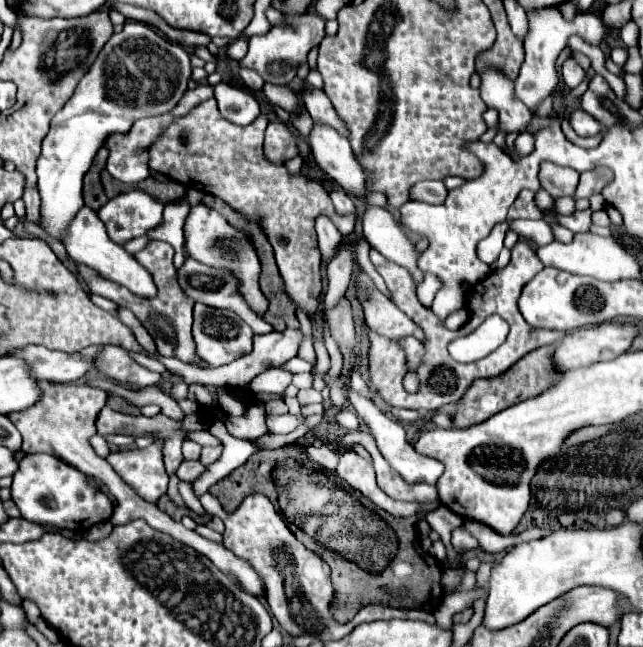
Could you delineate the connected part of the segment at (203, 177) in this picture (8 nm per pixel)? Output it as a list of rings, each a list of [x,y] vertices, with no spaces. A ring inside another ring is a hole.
[[[210,98],[198,104],[198,108],[194,108],[186,118],[180,118],[174,126],[164,130],[158,142],[150,148],[150,168],[180,182],[188,190],[196,188],[220,198],[234,212],[260,224],[274,248],[276,264],[286,284],[286,294],[296,302],[296,306],[302,306],[312,314],[318,310],[318,298],[322,292],[314,218],[318,214],[326,214],[338,226],[340,234],[350,236],[354,232],[358,212],[354,210],[340,216],[322,184],[306,178],[304,174],[290,176],[286,166],[268,162],[262,152],[268,122],[268,116],[260,114],[252,124],[236,126],[222,118],[216,108],[216,100]]]

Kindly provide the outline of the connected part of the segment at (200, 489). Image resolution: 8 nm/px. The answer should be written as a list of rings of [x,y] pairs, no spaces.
[[[216,420],[210,430],[214,430],[214,432],[218,434],[218,438],[222,438],[224,450],[222,450],[220,458],[218,458],[216,462],[208,464],[206,470],[192,482],[192,488],[194,488],[196,498],[200,498],[204,492],[208,492],[208,488],[210,488],[212,484],[216,484],[218,480],[226,478],[232,470],[236,470],[240,464],[244,464],[244,462],[250,458],[250,454],[254,454],[254,452],[258,450],[250,440],[234,438],[234,436],[226,430],[224,422],[220,422],[220,420]]]

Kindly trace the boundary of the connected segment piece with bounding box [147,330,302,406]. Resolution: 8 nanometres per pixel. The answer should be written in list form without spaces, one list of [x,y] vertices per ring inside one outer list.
[[[284,330],[284,332],[270,332],[270,334],[254,336],[254,340],[252,340],[252,342],[254,342],[252,352],[248,352],[248,354],[240,356],[238,360],[234,360],[234,362],[230,362],[230,364],[226,364],[226,366],[222,366],[222,368],[201,369],[199,367],[186,364],[174,357],[164,357],[157,352],[153,354],[148,353],[147,356],[161,362],[171,373],[178,374],[182,377],[183,381],[189,386],[188,398],[191,401],[200,406],[211,406],[214,403],[214,399],[212,398],[210,392],[201,385],[226,386],[226,388],[246,386],[246,384],[250,384],[250,380],[252,380],[254,376],[258,376],[260,372],[268,370],[270,366],[280,366],[280,364],[284,364],[286,360],[294,358],[294,356],[296,356],[296,350],[298,350],[300,340],[302,340],[300,330]]]

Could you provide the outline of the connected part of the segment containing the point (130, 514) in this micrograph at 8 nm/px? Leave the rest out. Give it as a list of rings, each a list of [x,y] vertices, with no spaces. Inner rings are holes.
[[[40,382],[40,390],[42,396],[40,400],[20,412],[10,412],[8,418],[10,422],[14,422],[14,426],[18,428],[18,432],[22,434],[22,452],[26,454],[36,454],[36,452],[46,452],[46,454],[54,454],[56,458],[62,458],[64,462],[68,462],[70,466],[78,468],[84,474],[92,474],[110,494],[112,498],[118,502],[118,506],[114,508],[114,514],[110,518],[112,524],[122,524],[122,522],[130,522],[130,520],[144,520],[148,526],[170,534],[172,538],[178,538],[180,542],[192,546],[194,550],[202,552],[204,556],[208,556],[212,560],[212,564],[216,568],[220,568],[224,574],[234,576],[242,590],[248,594],[264,594],[264,586],[258,578],[258,574],[254,574],[254,570],[240,560],[238,556],[234,556],[230,550],[226,550],[222,544],[206,540],[202,536],[198,536],[194,530],[188,530],[182,526],[182,522],[174,522],[166,512],[162,512],[158,506],[150,506],[146,504],[142,498],[138,498],[138,494],[126,486],[122,482],[122,478],[118,478],[118,474],[114,474],[112,466],[106,462],[106,458],[100,458],[88,438],[96,434],[96,426],[94,420],[98,416],[98,412],[102,410],[104,402],[106,402],[106,392],[100,388],[90,388],[86,384],[54,384],[54,382]]]

